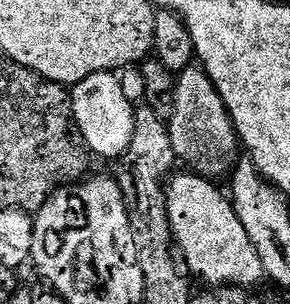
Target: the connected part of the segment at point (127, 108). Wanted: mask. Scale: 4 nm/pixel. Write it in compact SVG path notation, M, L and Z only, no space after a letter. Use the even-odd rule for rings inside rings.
M115 72L95 73L86 79L79 81L77 85L71 86L72 110L74 119L84 136L84 143L93 154L100 157L112 157L118 159L130 147L130 139L134 139L134 119L136 118L136 109L132 101L128 98L128 93L124 90L124 85L119 81Z

